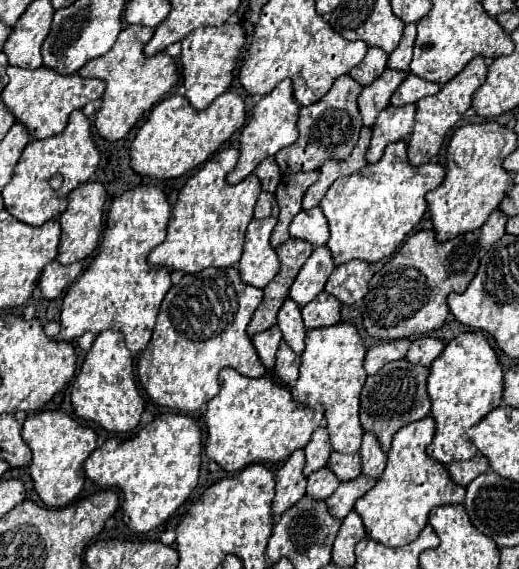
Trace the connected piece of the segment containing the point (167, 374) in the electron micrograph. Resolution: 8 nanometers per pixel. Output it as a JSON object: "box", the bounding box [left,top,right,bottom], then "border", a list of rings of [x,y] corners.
{"box":[138,268,266,412],"border":[[[204,268],[204,272],[186,274],[172,286],[162,300],[152,340],[138,360],[138,376],[158,406],[182,412],[194,412],[218,392],[218,372],[226,366],[248,378],[260,378],[266,368],[254,352],[246,326],[260,300],[262,288],[252,288],[240,280],[238,268]]]}

